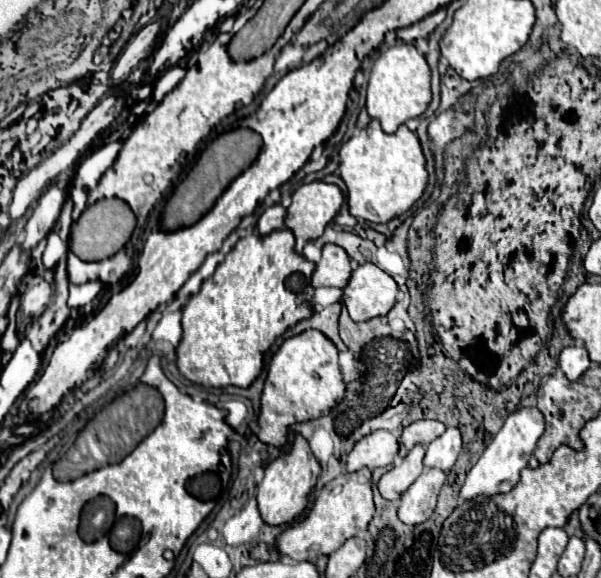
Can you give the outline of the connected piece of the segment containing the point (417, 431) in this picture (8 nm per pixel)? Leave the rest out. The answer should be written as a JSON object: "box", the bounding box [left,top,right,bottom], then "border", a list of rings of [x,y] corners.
{"box":[400,419,446,457],"border":[[[424,419],[424,421],[416,421],[408,427],[404,427],[402,431],[402,437],[400,437],[400,457],[406,457],[406,453],[414,447],[414,445],[428,445],[430,441],[434,441],[436,437],[440,437],[442,433],[446,431],[446,425],[440,423],[440,421],[430,421],[430,419]]]}

